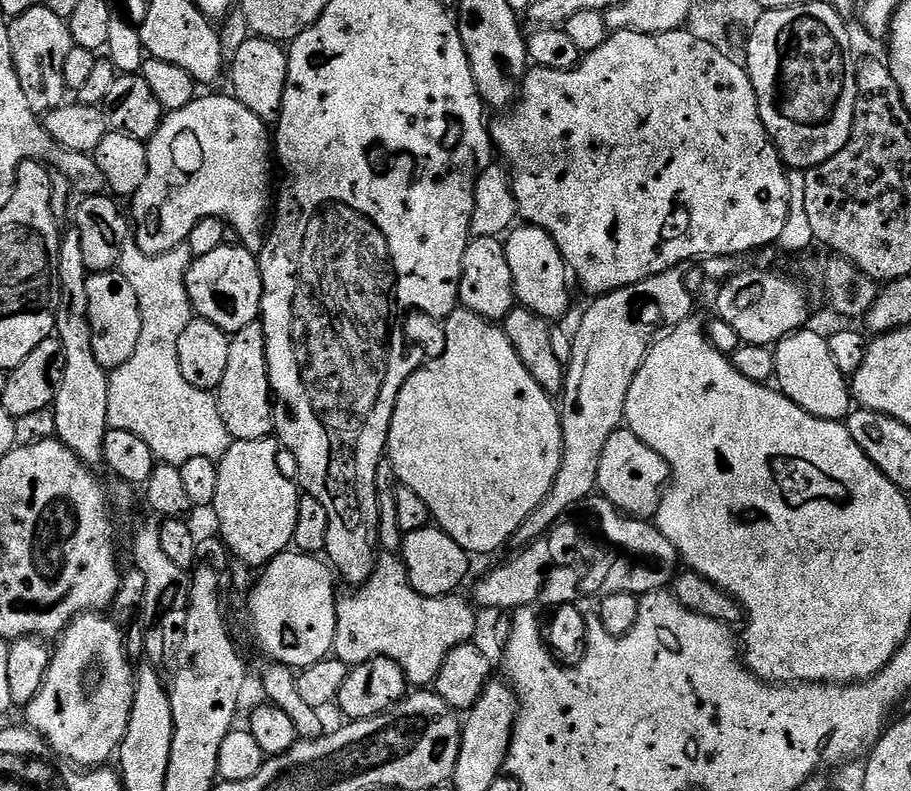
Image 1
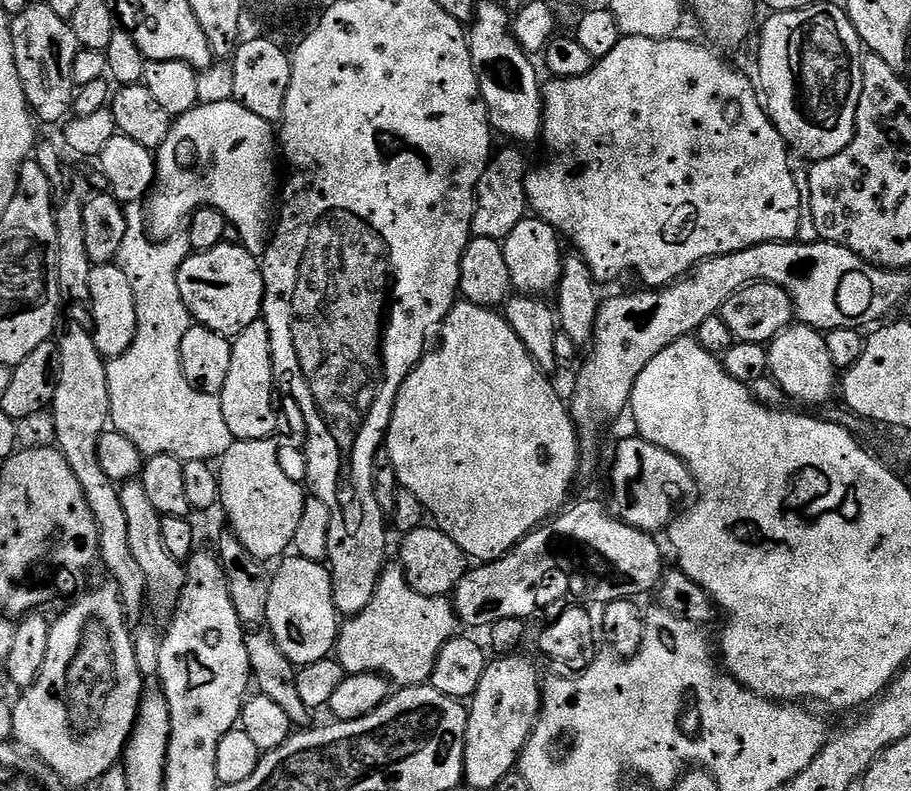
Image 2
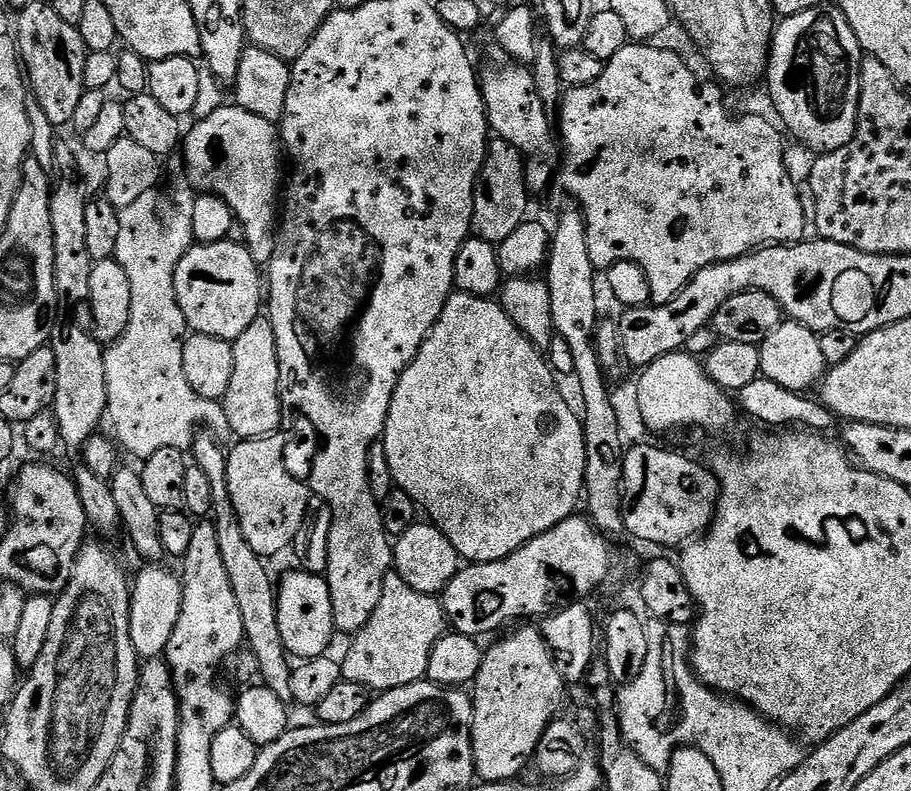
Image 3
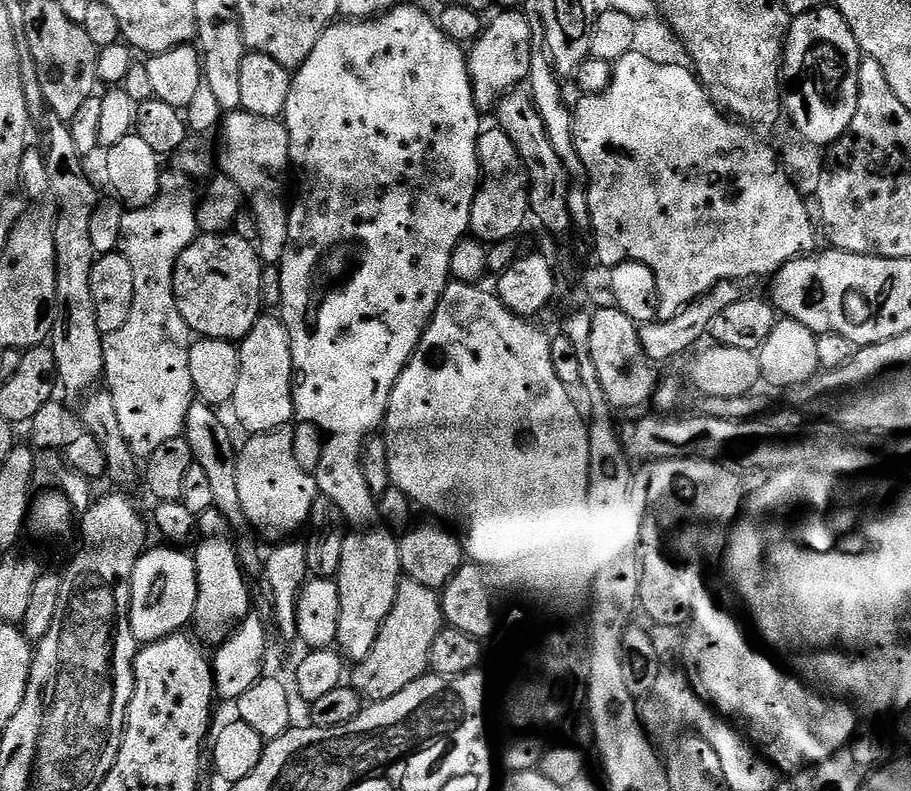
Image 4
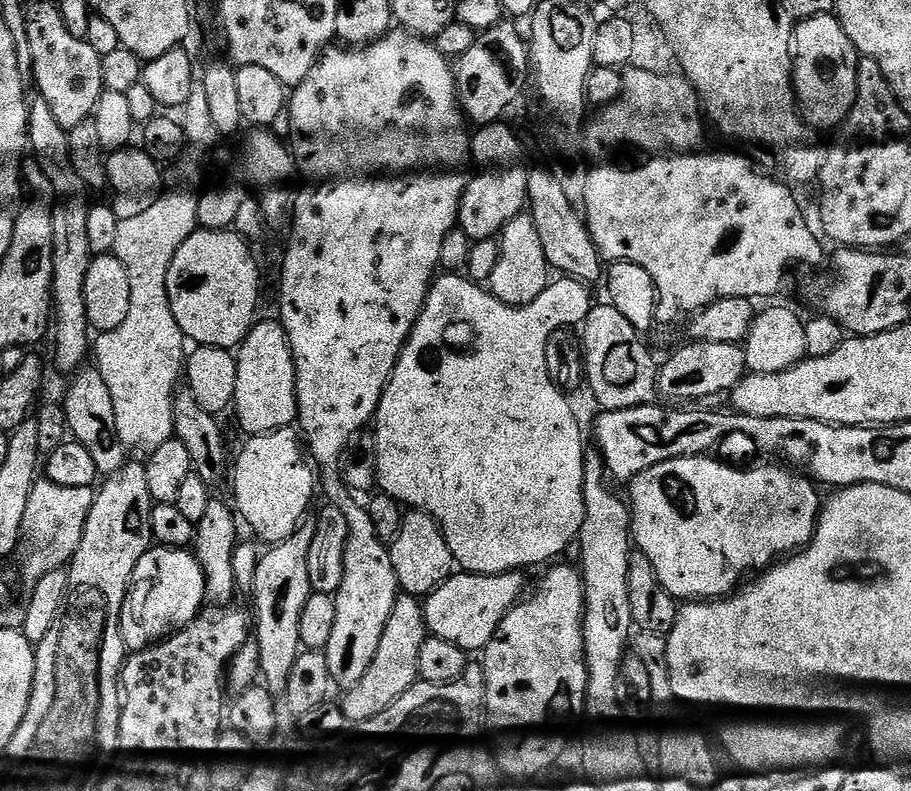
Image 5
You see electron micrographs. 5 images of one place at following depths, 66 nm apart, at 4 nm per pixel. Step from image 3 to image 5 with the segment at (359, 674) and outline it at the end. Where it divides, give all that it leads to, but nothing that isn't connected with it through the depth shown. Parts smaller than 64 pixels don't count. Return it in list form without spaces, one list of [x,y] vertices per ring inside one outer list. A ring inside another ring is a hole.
[[[400,594],[396,597],[396,605],[386,622],[386,630],[382,630],[382,638],[378,642],[378,652],[374,654],[374,662],[358,678],[358,682],[347,689],[342,699],[344,719],[348,722],[366,720],[391,704],[402,693],[416,683],[420,675],[418,670],[418,650],[422,650],[422,642],[426,635],[424,623],[424,606],[417,597]]]

